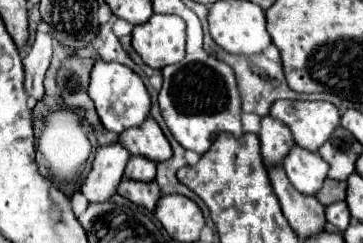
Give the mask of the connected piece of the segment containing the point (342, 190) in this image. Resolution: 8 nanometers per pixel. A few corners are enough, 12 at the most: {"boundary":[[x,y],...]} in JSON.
{"boundary":[[326,180],[316,196],[324,206],[346,198],[346,182]]}

